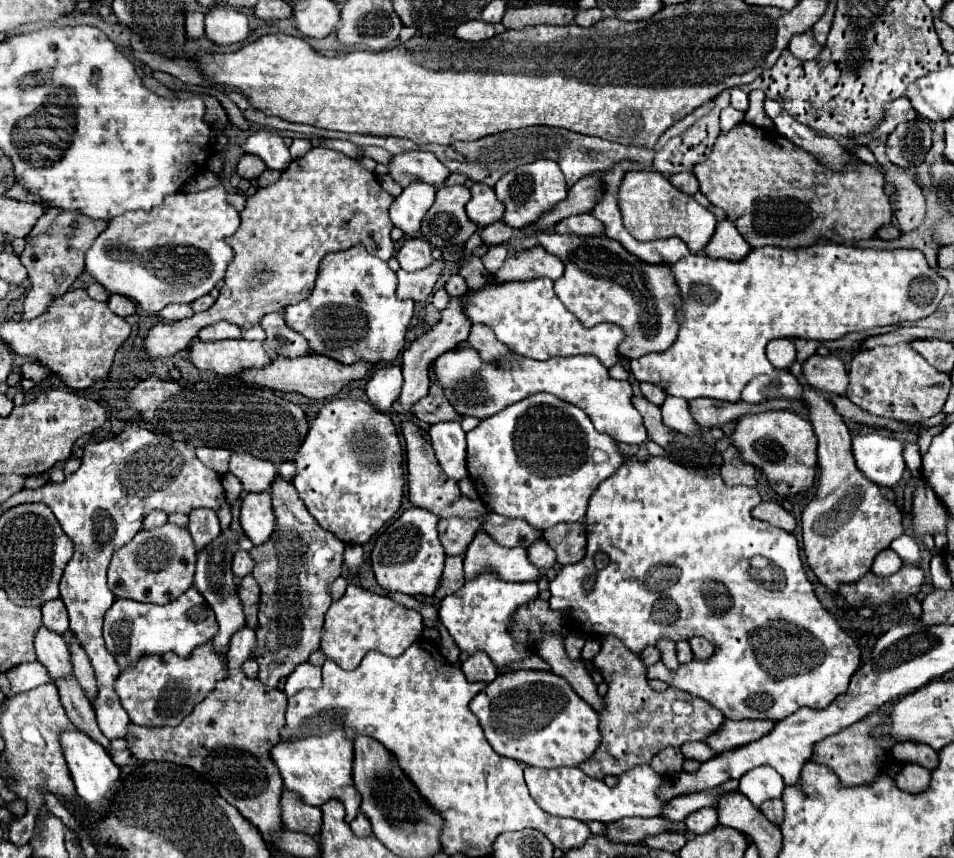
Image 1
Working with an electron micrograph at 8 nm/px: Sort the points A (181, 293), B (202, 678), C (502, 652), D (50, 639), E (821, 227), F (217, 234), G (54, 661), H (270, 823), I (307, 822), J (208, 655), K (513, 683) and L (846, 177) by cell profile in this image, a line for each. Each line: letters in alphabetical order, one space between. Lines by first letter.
A F
B J
C
D G
E L
H
I
K

